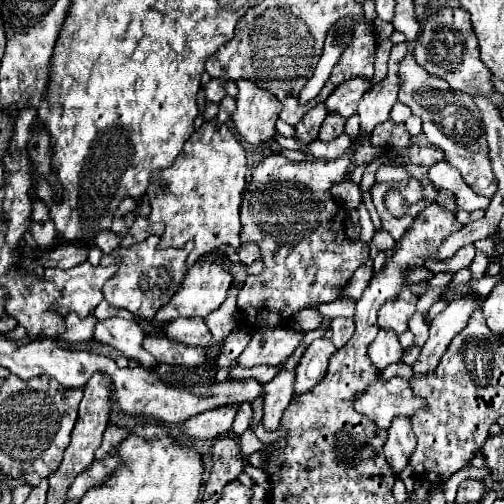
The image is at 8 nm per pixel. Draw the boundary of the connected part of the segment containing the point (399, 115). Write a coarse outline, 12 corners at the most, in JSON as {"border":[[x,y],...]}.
{"border":[[399,101],[393,105],[390,119],[405,122],[411,116],[409,107]]}

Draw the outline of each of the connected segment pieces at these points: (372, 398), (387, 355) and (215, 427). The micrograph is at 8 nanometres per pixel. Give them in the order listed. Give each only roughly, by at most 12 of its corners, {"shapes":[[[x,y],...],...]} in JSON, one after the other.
{"shapes":[[[381,376],[355,398],[355,410],[389,428],[425,402],[403,378]],[[379,330],[369,358],[379,372],[405,354],[393,330]],[[237,404],[183,422],[191,440],[213,440],[231,430]]]}

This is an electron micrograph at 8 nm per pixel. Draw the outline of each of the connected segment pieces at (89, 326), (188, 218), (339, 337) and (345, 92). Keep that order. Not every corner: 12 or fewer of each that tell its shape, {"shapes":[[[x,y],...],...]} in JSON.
{"shapes":[[[65,316],[61,340],[69,346],[91,342],[97,318]],[[215,118],[147,188],[159,246],[239,262],[245,148]],[[353,318],[331,320],[331,340],[345,346],[355,332]],[[351,78],[331,92],[327,110],[357,112],[359,100],[371,90],[369,78]]]}

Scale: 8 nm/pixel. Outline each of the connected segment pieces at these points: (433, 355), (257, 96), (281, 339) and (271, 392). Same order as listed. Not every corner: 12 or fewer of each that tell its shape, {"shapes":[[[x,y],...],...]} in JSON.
{"shapes":[[[483,298],[451,302],[429,326],[413,378],[435,372],[449,342]],[[237,80],[235,130],[253,146],[275,140],[279,100]],[[259,330],[237,358],[237,366],[281,366],[303,332]],[[279,370],[267,382],[263,400],[265,430],[279,428],[293,398],[295,372]]]}

